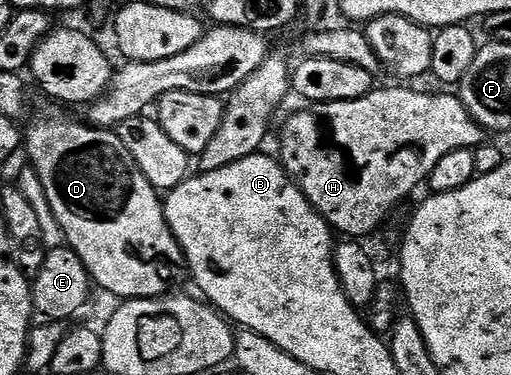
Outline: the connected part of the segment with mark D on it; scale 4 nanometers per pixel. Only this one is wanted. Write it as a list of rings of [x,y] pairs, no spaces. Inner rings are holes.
[[[45,104],[49,106],[41,106],[37,110],[37,115],[33,119],[30,117],[29,130],[23,134],[23,150],[31,161],[32,169],[37,171],[37,175],[43,180],[43,188],[47,191],[47,200],[51,204],[51,212],[55,220],[59,220],[59,228],[63,228],[65,240],[72,250],[79,256],[79,260],[83,260],[83,264],[87,268],[90,279],[94,283],[97,282],[109,294],[114,294],[117,300],[132,300],[134,298],[160,298],[172,291],[181,281],[186,281],[187,267],[185,264],[185,254],[181,250],[181,245],[177,242],[177,238],[171,232],[171,228],[165,219],[165,208],[163,205],[162,195],[147,180],[147,176],[143,176],[143,172],[139,172],[139,164],[135,164],[135,156],[131,156],[131,152],[127,152],[127,144],[123,144],[123,140],[119,140],[119,136],[112,129],[102,128],[99,126],[91,126],[88,121],[72,118],[68,114],[66,107],[61,104]]]

